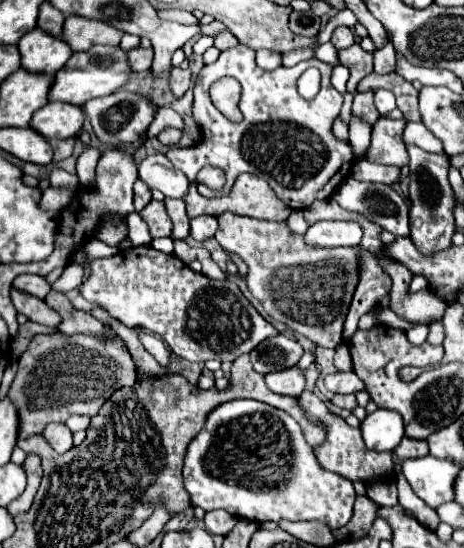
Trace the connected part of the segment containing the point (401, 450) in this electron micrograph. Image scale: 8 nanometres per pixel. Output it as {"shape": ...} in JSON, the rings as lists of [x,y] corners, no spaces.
{"shape":[[[403,437],[401,443],[395,447],[393,453],[399,457],[399,461],[403,461],[403,459],[419,459],[419,457],[425,457],[429,453],[429,449],[427,449],[427,443],[425,441],[415,441],[415,439]]]}

